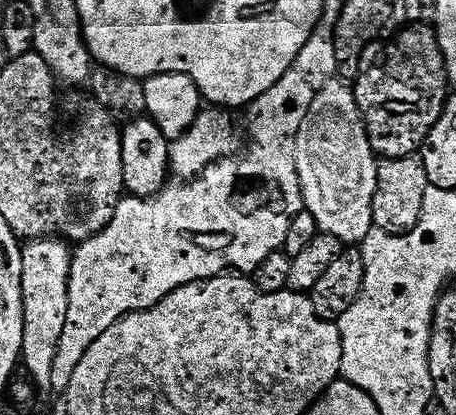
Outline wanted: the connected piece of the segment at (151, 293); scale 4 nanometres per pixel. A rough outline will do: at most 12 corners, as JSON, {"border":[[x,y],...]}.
{"border":[[287,71],[251,144],[74,248],[52,392],[119,319],[254,273],[305,210]]}

